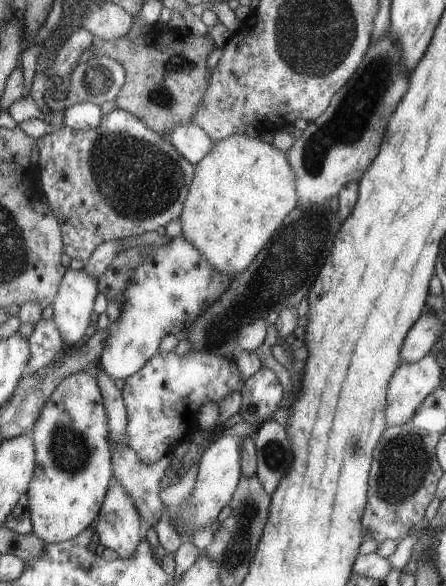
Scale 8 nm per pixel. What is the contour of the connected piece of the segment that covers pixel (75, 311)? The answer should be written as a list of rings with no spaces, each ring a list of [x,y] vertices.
[[[68,268],[59,284],[51,316],[66,344],[80,340],[90,322],[92,302],[99,291],[96,290],[96,279],[84,269]]]

